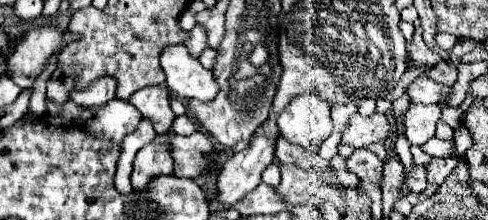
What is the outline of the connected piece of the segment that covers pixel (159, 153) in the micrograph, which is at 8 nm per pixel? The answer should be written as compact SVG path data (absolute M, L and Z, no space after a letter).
M149 142L135 156L131 184L135 190L143 190L147 182L159 174L165 174L165 176L173 174L171 146L159 146L157 142Z

